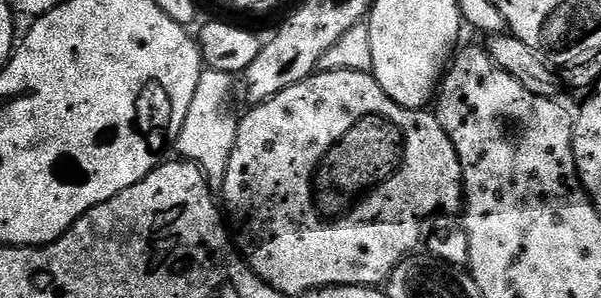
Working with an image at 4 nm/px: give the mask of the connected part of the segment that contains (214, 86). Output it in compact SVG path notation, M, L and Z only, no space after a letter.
M204 70L197 81L197 93L193 93L193 101L189 101L189 113L185 113L185 125L181 125L181 133L173 140L173 151L178 158L195 163L203 170L211 190L219 193L223 190L225 173L229 169L229 157L233 153L233 145L237 141L239 119L227 106L231 103L232 80L220 71Z

